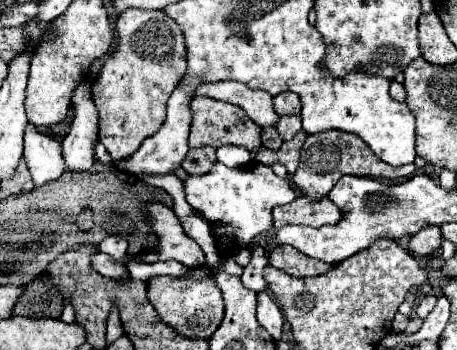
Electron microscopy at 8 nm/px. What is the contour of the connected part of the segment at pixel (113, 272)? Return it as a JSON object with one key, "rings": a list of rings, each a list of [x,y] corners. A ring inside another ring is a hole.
{"rings":[[[95,252],[95,254],[91,254],[91,266],[99,272],[99,274],[103,274],[103,276],[107,276],[107,278],[113,278],[113,280],[117,280],[117,278],[121,278],[123,274],[125,274],[125,262],[121,260],[121,262],[115,262],[115,260],[111,260],[107,254],[103,254],[103,252]]]}

